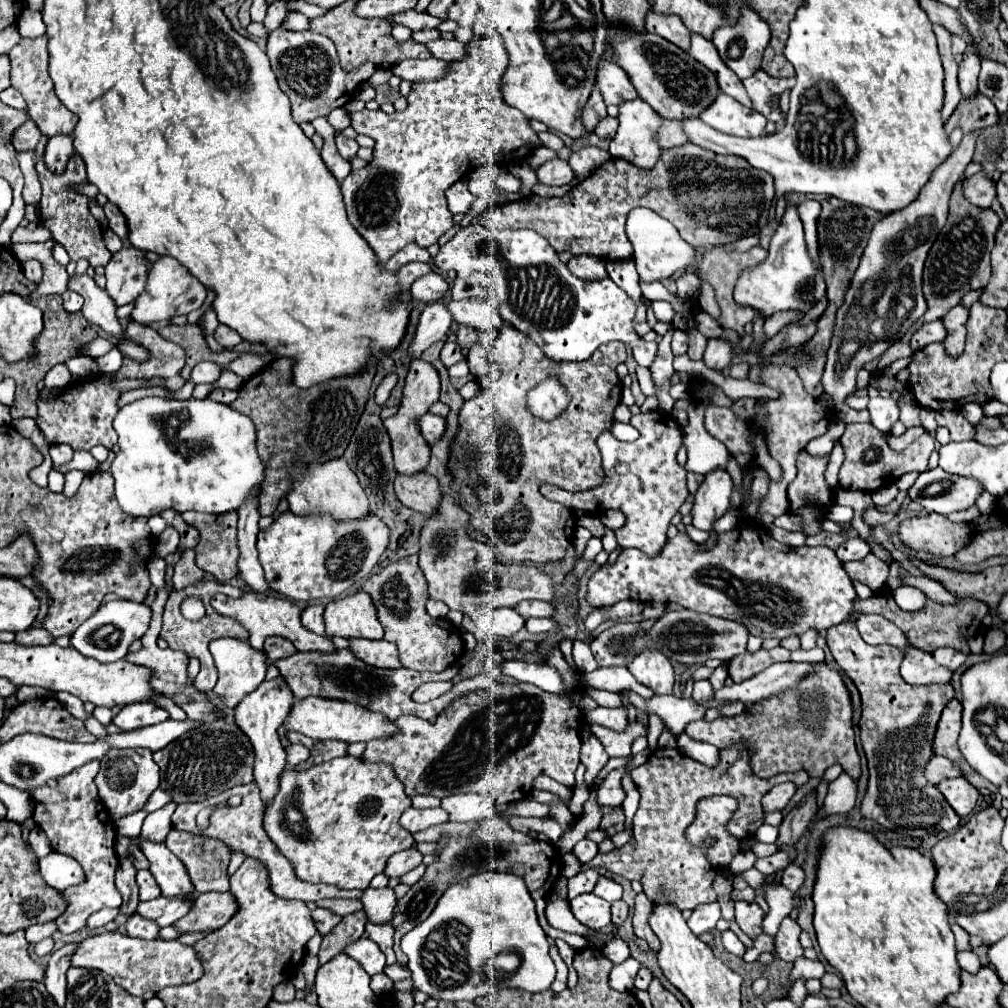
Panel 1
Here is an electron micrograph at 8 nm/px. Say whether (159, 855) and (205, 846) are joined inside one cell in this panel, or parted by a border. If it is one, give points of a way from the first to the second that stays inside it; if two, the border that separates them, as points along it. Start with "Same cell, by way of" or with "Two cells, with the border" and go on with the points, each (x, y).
Two cells, with the border (165, 842), (166, 847), (182, 861), (187, 869), (189, 882), (192, 882), (196, 895)

